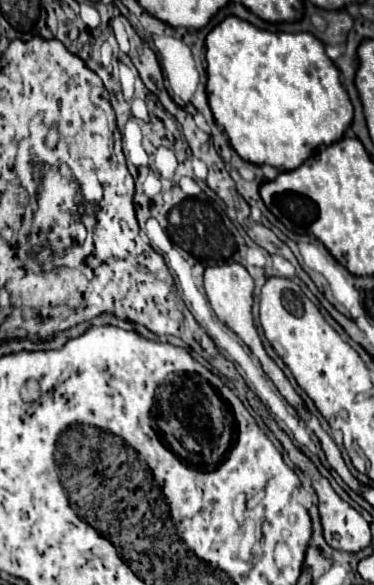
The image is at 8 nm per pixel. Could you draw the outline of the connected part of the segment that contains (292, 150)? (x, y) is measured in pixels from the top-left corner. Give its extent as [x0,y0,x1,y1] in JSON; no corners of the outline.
[205,16,353,170]

